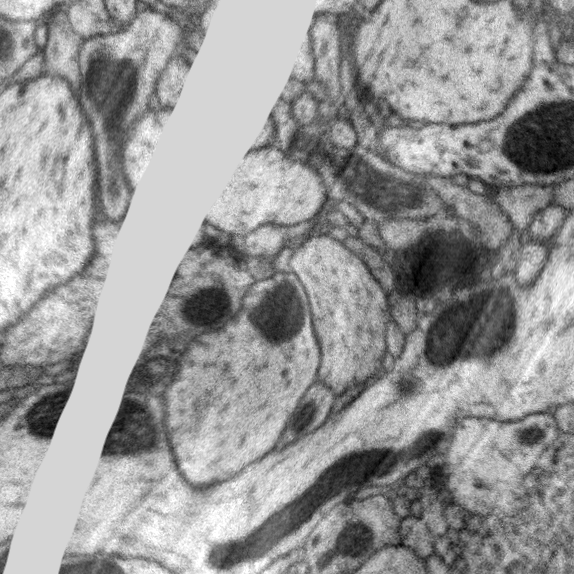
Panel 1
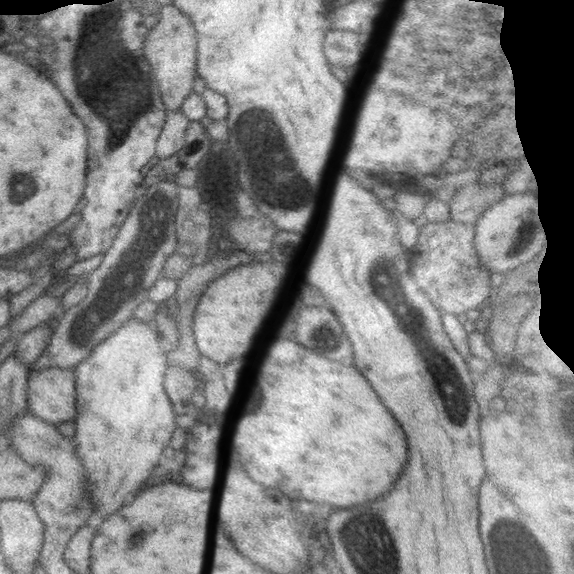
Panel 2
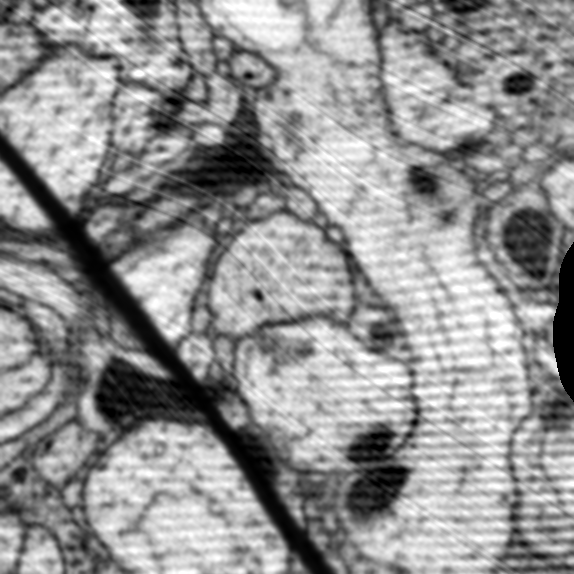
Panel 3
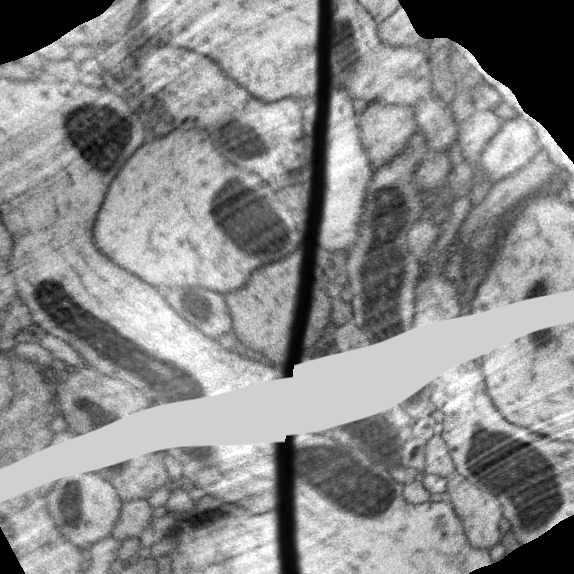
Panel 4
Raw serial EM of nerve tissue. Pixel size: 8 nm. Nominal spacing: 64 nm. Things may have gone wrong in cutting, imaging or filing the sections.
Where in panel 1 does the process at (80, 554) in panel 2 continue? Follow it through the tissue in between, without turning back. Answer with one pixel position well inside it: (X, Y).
(61, 54)

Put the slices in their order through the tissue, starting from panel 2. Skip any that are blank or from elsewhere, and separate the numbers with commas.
2, 4, 1, 3

